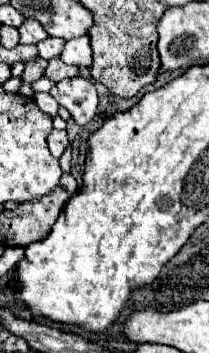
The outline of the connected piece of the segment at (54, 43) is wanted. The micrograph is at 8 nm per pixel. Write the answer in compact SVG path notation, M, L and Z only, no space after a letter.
M48 37L48 39L44 39L44 41L40 41L40 43L38 43L38 55L40 55L42 59L54 59L54 57L58 57L58 55L60 55L60 51L62 51L64 43L66 43L64 39Z

